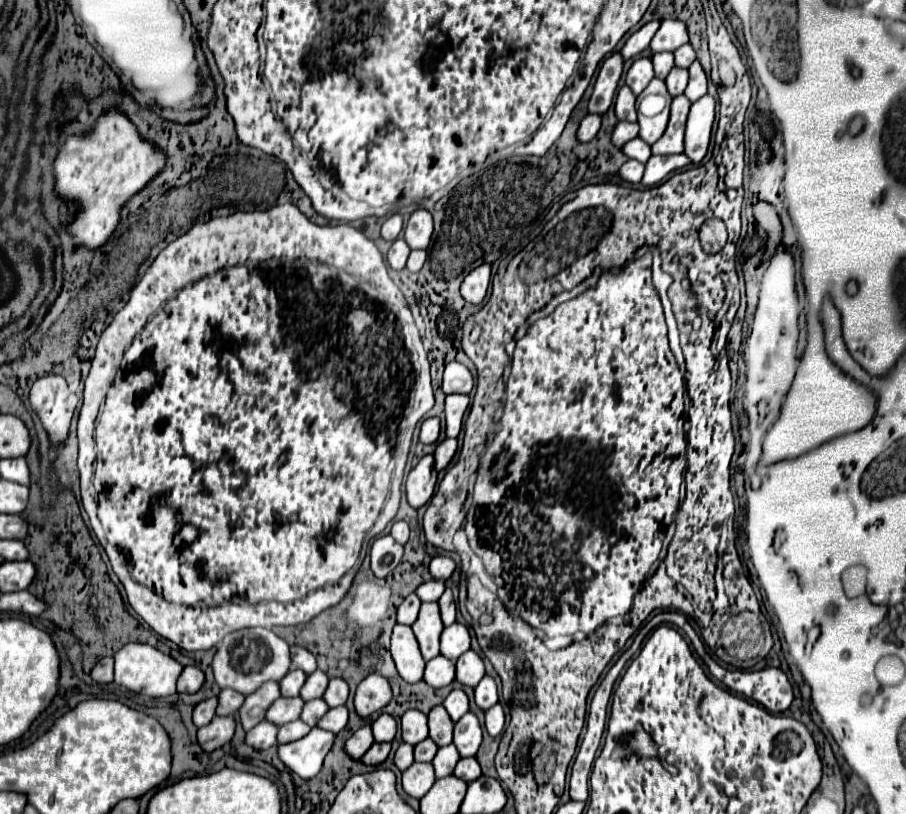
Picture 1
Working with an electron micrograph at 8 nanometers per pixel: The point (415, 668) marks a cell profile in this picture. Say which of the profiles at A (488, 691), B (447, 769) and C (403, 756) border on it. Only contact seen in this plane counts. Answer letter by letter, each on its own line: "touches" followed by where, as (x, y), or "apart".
A: apart
B: apart
C: apart

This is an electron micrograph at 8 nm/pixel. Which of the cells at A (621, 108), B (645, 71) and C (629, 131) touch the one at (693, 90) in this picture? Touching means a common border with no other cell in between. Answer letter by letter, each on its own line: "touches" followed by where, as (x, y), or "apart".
A: apart
B: apart
C: apart

